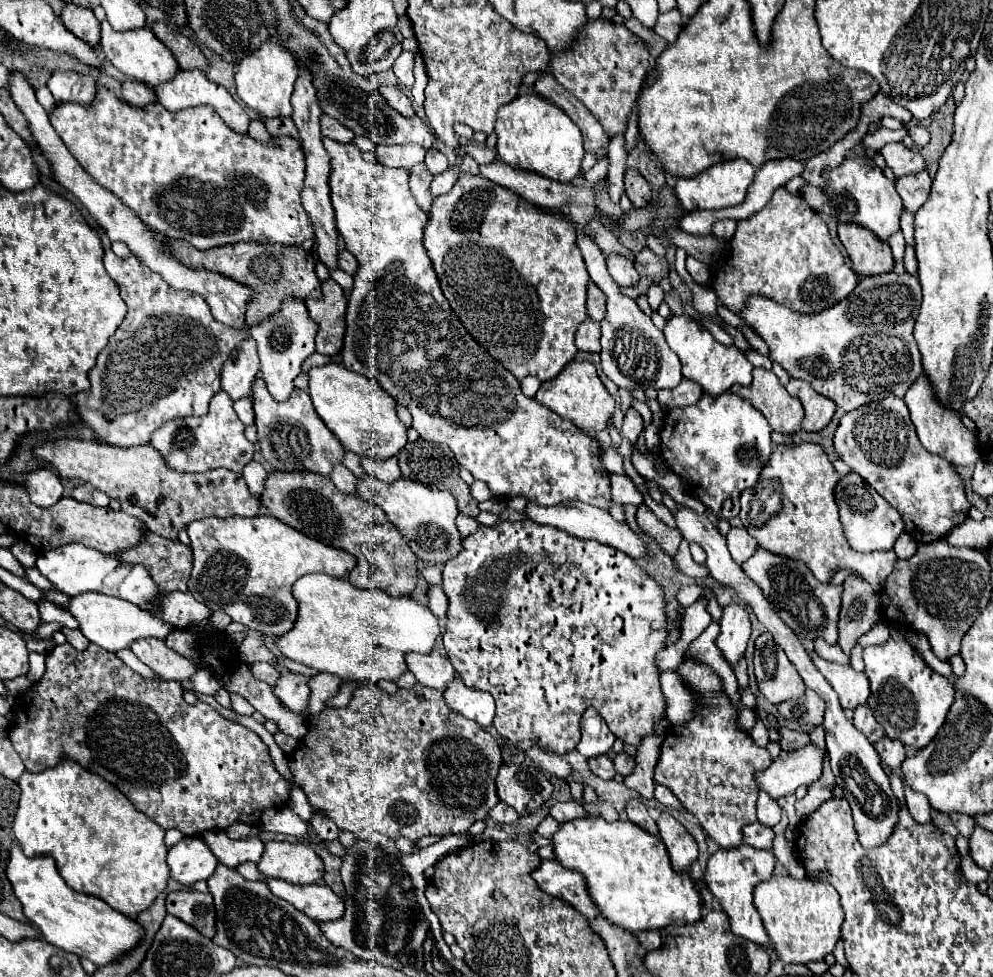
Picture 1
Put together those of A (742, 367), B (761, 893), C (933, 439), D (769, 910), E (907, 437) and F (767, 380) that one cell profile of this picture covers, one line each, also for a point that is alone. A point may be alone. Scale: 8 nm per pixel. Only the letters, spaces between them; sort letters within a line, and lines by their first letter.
A
B D
C
E
F

